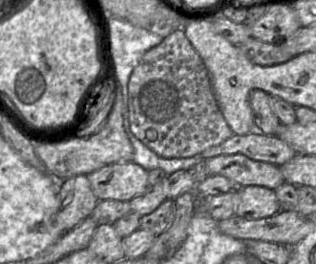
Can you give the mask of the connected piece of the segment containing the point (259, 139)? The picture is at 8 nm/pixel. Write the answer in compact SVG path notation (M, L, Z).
M259 131L235 135L217 146L202 152L201 160L220 156L242 154L251 160L281 166L290 161L297 152L278 136L269 136Z

